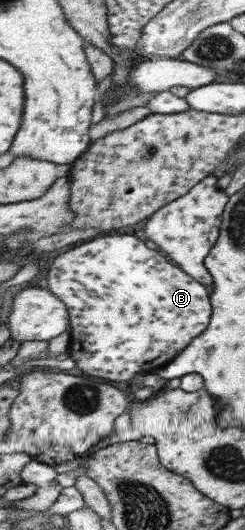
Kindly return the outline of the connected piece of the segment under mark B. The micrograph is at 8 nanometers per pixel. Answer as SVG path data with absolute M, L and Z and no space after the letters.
M111 235L111 237L91 239L85 245L80 245L60 254L50 265L46 281L48 282L48 289L51 289L57 295L57 298L68 305L72 320L70 333L73 339L69 355L77 363L77 369L80 369L85 375L92 376L93 379L124 381L129 384L133 377L137 377L139 374L143 375L143 371L147 371L147 367L153 367L153 365L159 365L159 363L163 367L165 363L171 363L197 335L201 335L207 329L207 325L211 321L211 313L213 313L211 299L209 299L209 289L203 283L193 279L191 275L187 275L185 270L181 269L181 266L175 267L175 263L171 263L171 259L167 259L167 255L163 255L163 251L159 253L159 251L149 249L145 245L145 241L141 241L135 235Z

